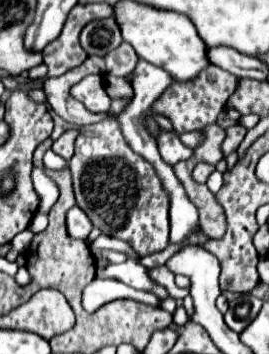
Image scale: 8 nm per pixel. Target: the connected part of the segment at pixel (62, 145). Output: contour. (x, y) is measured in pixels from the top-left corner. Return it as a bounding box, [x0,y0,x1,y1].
[53,130,79,160]

